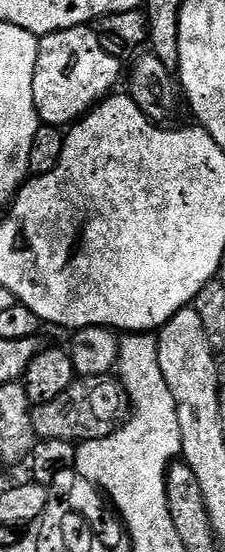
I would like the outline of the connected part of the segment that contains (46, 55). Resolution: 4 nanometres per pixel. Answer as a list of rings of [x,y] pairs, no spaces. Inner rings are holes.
[[[78,25],[40,36],[37,67],[33,75],[33,103],[39,112],[40,122],[67,127],[80,120],[116,88],[119,64],[120,58],[110,53],[94,28]]]

